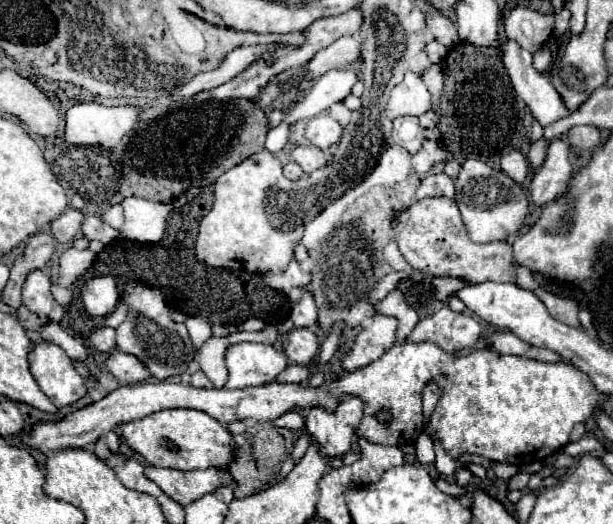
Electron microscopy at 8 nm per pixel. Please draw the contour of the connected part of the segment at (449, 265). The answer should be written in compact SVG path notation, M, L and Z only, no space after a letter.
M426 197L408 207L408 221L404 231L396 233L396 243L404 259L418 271L428 275L450 275L466 279L468 283L482 281L514 281L512 267L512 245L510 243L494 243L494 245L478 245L468 239L466 227L460 219L460 211L454 199L448 197Z

